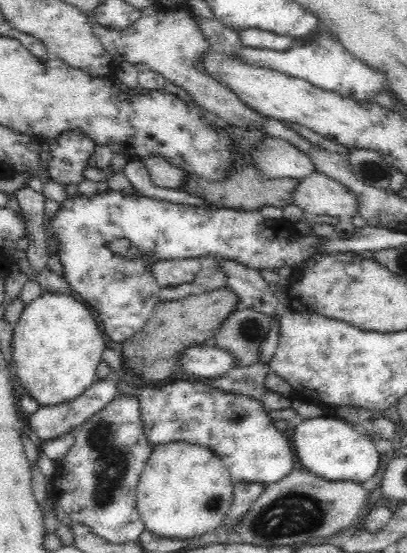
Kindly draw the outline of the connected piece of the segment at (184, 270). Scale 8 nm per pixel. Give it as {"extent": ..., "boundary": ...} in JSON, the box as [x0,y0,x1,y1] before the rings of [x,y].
{"extent":[152,259,204,287],"boundary":[[[196,259],[156,261],[152,271],[160,287],[177,286],[190,283],[204,264]]]}

